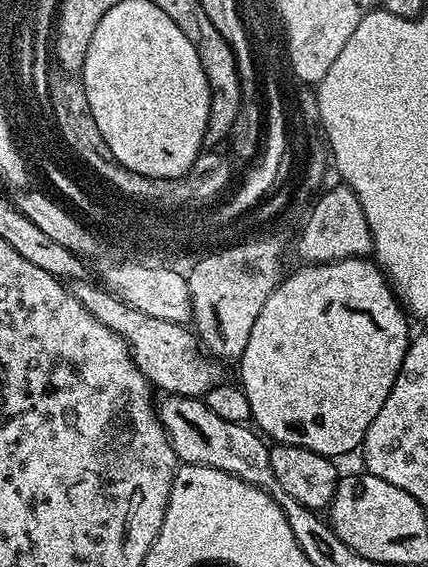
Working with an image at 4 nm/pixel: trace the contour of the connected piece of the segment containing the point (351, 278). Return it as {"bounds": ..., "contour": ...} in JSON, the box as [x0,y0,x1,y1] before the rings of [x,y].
{"bounds":[240,256,412,458],"contour":[[[353,256],[347,260],[334,260],[330,264],[306,264],[299,272],[294,272],[289,276],[290,273],[275,288],[274,293],[268,298],[268,302],[264,302],[264,310],[260,310],[260,314],[256,318],[256,326],[252,326],[248,346],[240,358],[240,365],[242,364],[240,387],[244,390],[244,394],[248,394],[251,421],[274,444],[300,446],[304,450],[312,450],[316,454],[331,458],[346,456],[349,452],[357,453],[361,449],[362,439],[368,434],[368,426],[372,426],[372,418],[376,418],[376,414],[380,414],[380,406],[384,406],[384,402],[388,402],[388,394],[396,382],[398,371],[406,357],[406,351],[410,349],[412,331],[410,332],[410,324],[406,321],[407,313],[386,273],[370,258]]]}

